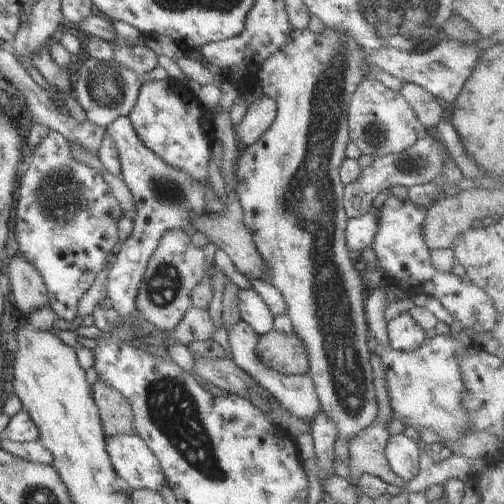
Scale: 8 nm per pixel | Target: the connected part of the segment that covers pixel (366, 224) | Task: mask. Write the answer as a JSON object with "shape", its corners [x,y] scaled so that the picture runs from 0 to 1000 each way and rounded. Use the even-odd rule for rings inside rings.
{"shape":[[[736,407],[718,429],[692,435],[683,468],[687,488],[700,506],[706,508],[714,498],[740,486],[746,452],[750,452],[750,415],[742,407]]]}

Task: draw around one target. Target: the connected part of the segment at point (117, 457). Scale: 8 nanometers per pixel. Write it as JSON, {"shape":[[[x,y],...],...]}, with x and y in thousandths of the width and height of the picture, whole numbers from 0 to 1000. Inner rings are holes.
{"shape":[[[262,861],[208,865],[210,897],[230,940],[248,952],[258,970],[290,970],[317,976],[333,958],[317,915],[290,879]]]}

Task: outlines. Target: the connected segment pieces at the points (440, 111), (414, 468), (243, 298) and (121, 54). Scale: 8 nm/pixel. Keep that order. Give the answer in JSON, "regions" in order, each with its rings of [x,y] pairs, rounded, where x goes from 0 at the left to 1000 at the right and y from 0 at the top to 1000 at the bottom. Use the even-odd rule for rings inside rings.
{"regions":[[[[798,163],[794,187],[802,190],[802,198],[817,210],[829,238],[837,242],[837,250],[851,258],[857,250],[867,250],[869,242],[881,230],[881,208],[871,206],[869,198],[841,175],[813,167],[813,163]]],[[[812,859],[774,865],[768,873],[764,905],[778,937],[798,952],[812,954],[829,944],[829,883],[812,867]]],[[[500,567],[492,573],[474,571],[468,607],[478,633],[494,643],[508,663],[524,665],[544,655],[546,627],[526,595],[516,591],[516,583]]],[[[224,89],[224,117],[238,123],[246,135],[282,153],[313,131],[312,109],[294,89],[234,91]]]]}

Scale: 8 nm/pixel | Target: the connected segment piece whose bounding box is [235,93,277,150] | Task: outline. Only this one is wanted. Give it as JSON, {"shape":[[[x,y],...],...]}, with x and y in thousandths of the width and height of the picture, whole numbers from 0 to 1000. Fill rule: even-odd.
{"shape":[[[520,187],[494,210],[488,230],[476,248],[466,254],[468,282],[474,298],[504,286],[540,250],[548,238],[550,206]]]}

